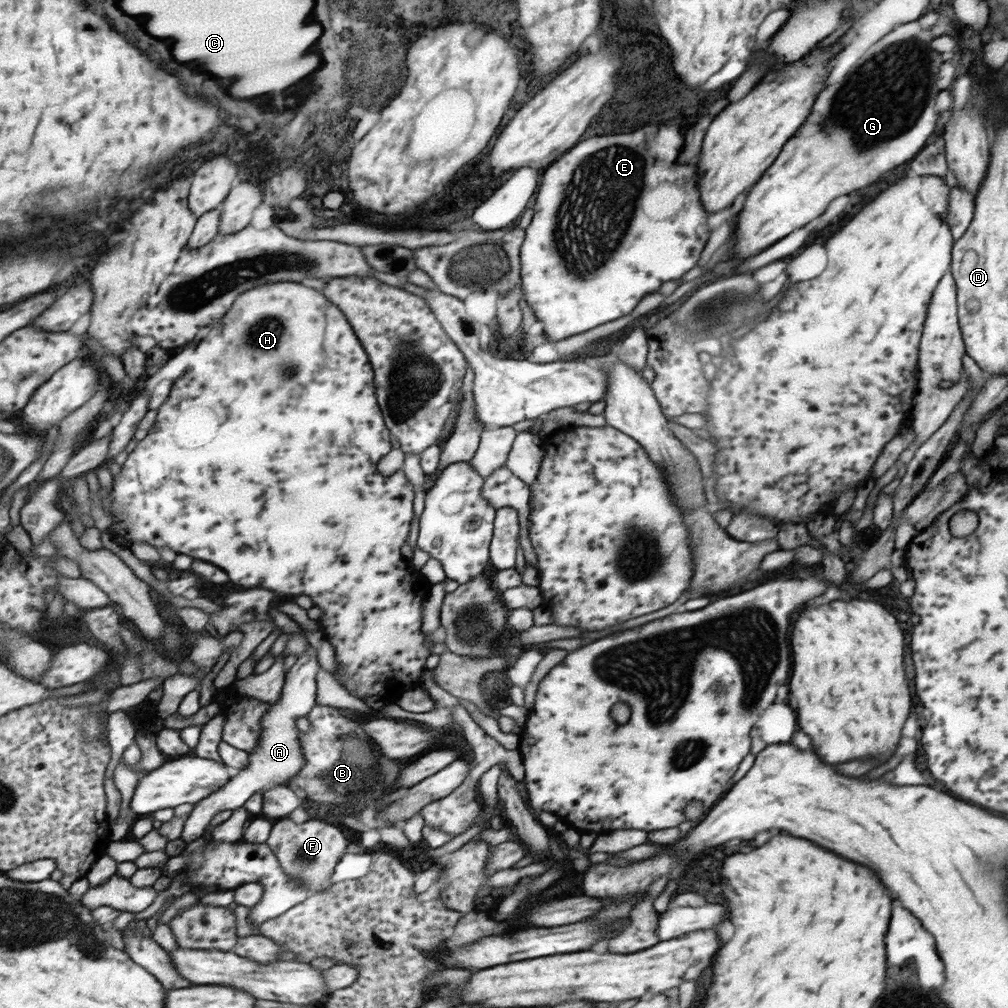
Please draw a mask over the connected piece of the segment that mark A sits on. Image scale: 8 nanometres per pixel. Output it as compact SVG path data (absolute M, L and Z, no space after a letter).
M311 648L309 652L298 656L297 662L287 671L282 698L271 705L271 709L265 713L262 721L262 734L259 739L259 747L251 753L249 765L232 774L227 785L217 790L217 794L211 794L201 802L201 806L193 808L185 820L180 840L195 840L203 836L204 830L211 824L220 812L227 810L237 810L245 806L245 802L263 792L267 786L281 785L297 776L305 764L305 751L299 739L300 732L297 728L297 720L309 716L309 712L318 704L318 680L317 675L322 673L322 669L317 662L317 650Z

